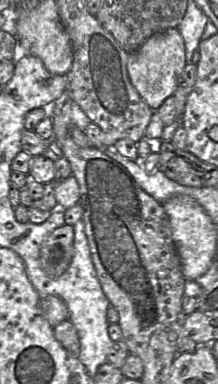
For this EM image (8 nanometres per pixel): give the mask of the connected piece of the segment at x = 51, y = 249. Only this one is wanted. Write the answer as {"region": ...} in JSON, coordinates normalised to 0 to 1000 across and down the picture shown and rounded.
{"region":[[[294,583],[248,596],[197,628],[183,648],[188,693],[229,721],[284,716],[339,656],[339,594]]]}

